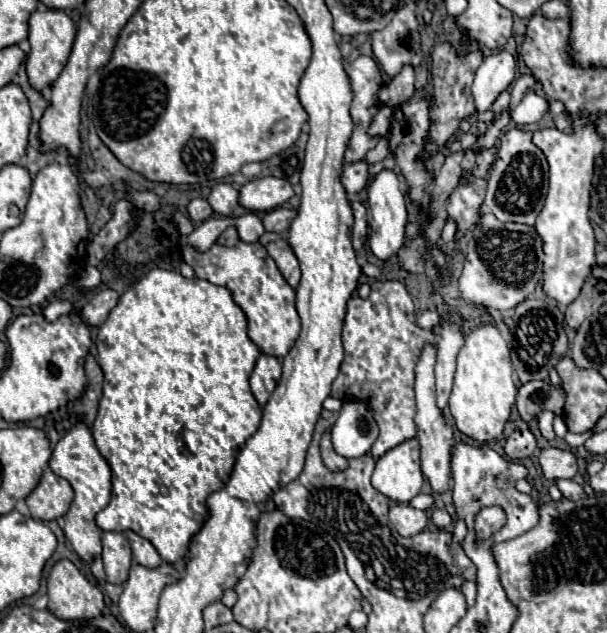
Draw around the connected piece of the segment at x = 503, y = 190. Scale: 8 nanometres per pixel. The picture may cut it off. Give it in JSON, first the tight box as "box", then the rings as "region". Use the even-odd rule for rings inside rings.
{"box":[485,129,549,225],"region":[[[523,129],[507,131],[499,141],[497,159],[491,165],[489,179],[487,179],[487,195],[485,207],[499,219],[523,225],[535,225],[537,213],[541,213],[545,205],[547,181],[549,181],[549,167],[541,149],[537,149],[529,141],[531,133]]]}

